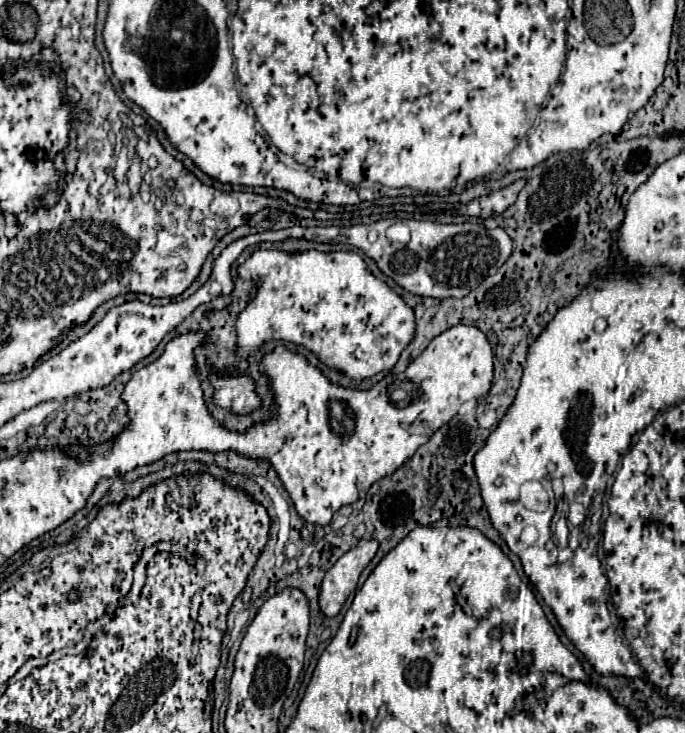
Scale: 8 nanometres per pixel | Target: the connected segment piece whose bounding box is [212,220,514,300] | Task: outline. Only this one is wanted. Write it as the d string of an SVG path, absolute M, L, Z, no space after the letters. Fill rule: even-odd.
M380 220L374 224L358 224L350 228L338 228L338 226L290 226L284 230L268 230L258 234L248 234L232 244L228 244L222 254L212 264L212 276L220 282L222 294L230 294L234 284L230 278L230 266L240 256L240 252L250 244L260 244L264 240L278 242L284 238L308 238L316 242L342 242L352 244L360 250L364 250L366 256L374 258L378 268L396 280L402 288L406 288L412 294L418 296L432 296L432 298L462 298L468 292L472 292L484 278L496 274L500 266L510 258L512 254L512 238L504 232L504 228L486 228L478 222L462 222L462 224L442 224L442 222L428 222L428 220L406 220L406 224L412 230L412 238L406 246L394 244L386 238L386 228L390 226L390 220ZM378 230L378 240L368 242L368 232Z

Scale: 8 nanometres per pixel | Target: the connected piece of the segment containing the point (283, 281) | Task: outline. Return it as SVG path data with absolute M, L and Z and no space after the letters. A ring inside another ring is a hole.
M258 248L236 272L242 280L252 280L256 284L252 300L236 318L236 352L242 360L252 356L264 342L288 340L316 354L328 368L344 372L352 380L364 380L382 370L390 370L398 362L400 352L414 338L416 318L412 306L408 306L386 282L378 280L356 252L284 252Z

